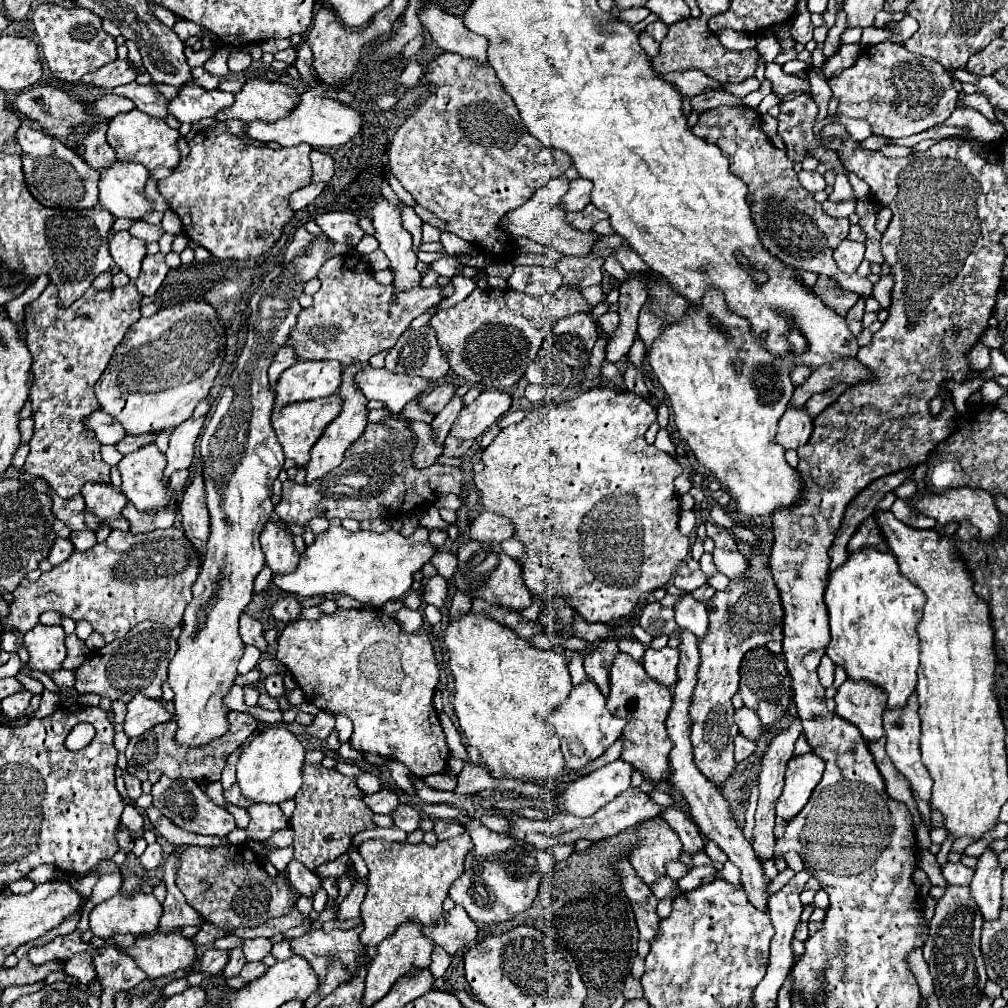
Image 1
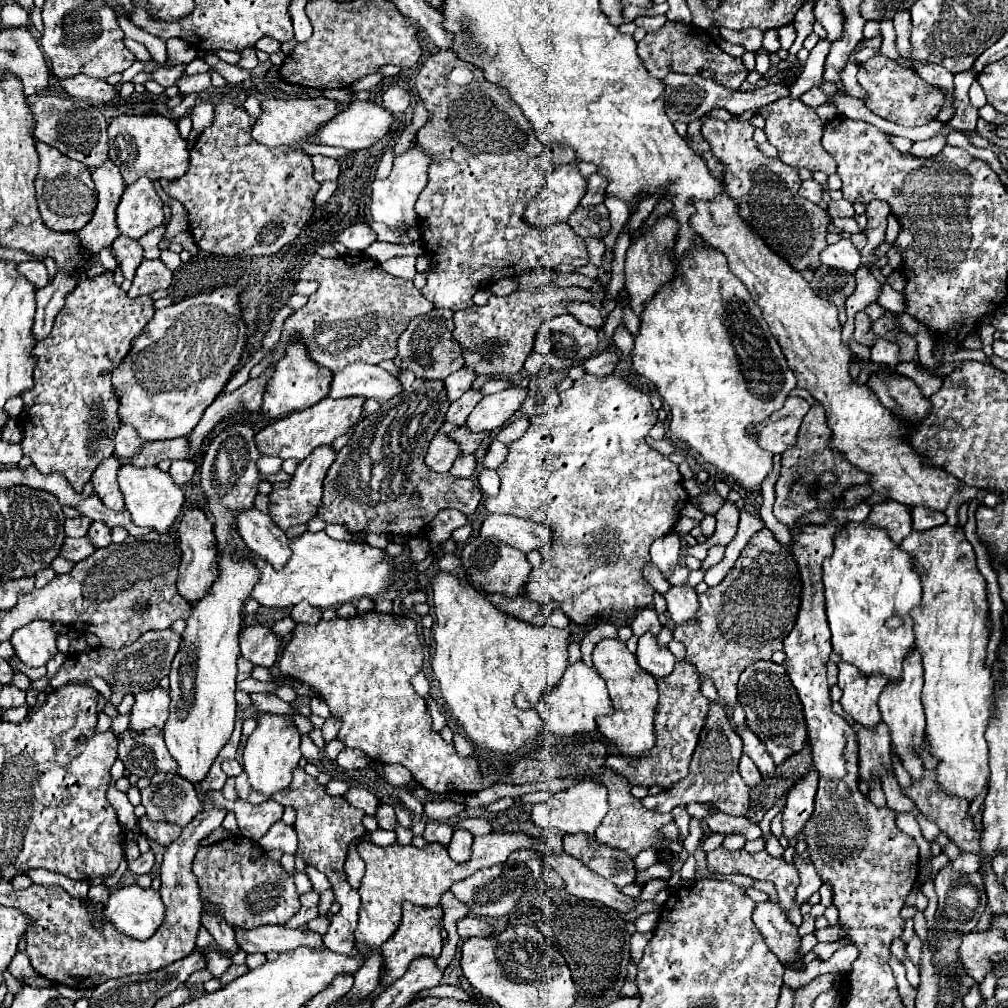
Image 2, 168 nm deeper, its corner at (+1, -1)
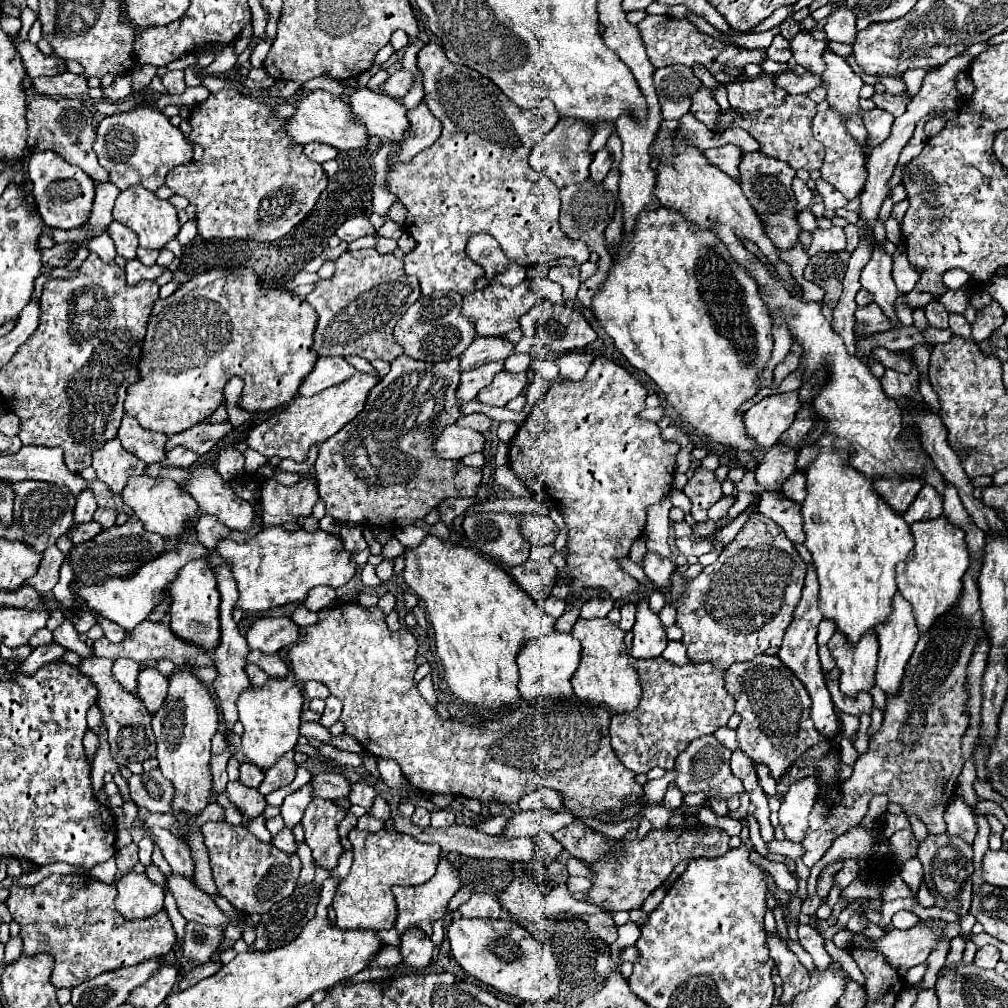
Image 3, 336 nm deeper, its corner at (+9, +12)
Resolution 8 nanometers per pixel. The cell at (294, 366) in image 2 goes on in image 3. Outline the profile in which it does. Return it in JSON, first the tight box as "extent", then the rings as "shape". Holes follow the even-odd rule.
{"extent":[126,267,318,435],"shape":[[[246,267],[234,268],[233,270],[225,269],[212,269],[192,278],[190,281],[180,285],[178,291],[168,297],[168,299],[160,299],[156,305],[154,305],[154,311],[150,315],[150,321],[148,321],[148,333],[146,333],[146,339],[144,339],[144,345],[142,345],[142,359],[140,359],[140,371],[142,371],[142,379],[138,383],[134,383],[128,391],[128,397],[126,397],[126,413],[132,415],[134,419],[138,419],[138,423],[144,427],[144,429],[150,429],[150,431],[160,431],[160,433],[166,433],[166,435],[174,435],[174,433],[182,433],[202,421],[206,421],[216,409],[220,403],[226,401],[224,397],[224,387],[226,383],[230,381],[230,377],[240,377],[244,381],[244,389],[242,389],[242,397],[240,397],[240,409],[244,411],[272,411],[284,403],[288,403],[292,397],[296,397],[298,393],[298,383],[302,383],[304,375],[308,375],[318,359],[316,351],[312,349],[312,343],[314,343],[314,329],[316,329],[316,323],[318,323],[318,315],[316,311],[310,307],[310,303],[306,303],[304,299],[300,299],[298,295],[294,295],[292,291],[288,289],[270,289],[266,293],[266,289],[260,285],[260,279],[256,277],[256,273],[252,269]]]}

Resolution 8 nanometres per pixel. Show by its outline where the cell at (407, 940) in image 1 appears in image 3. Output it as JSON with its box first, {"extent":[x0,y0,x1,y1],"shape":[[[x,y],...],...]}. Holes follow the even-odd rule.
{"extent":[392,853,462,935],"shape":[[[442,853],[440,855],[440,865],[438,865],[438,871],[436,875],[422,883],[422,885],[414,885],[414,887],[392,887],[394,891],[394,897],[396,897],[396,903],[398,903],[398,919],[396,919],[396,929],[398,929],[398,935],[404,933],[404,929],[408,927],[420,927],[422,931],[426,931],[426,935],[432,935],[432,923],[436,919],[442,919],[444,913],[446,913],[446,907],[448,907],[448,901],[452,899],[452,895],[462,887],[462,881],[460,881],[460,869],[456,869],[448,857]]]}

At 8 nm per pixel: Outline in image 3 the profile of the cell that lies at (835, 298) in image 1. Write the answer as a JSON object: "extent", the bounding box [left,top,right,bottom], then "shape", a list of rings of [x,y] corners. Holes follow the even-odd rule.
{"extent":[804,253,848,309],"shape":[[[816,253],[810,257],[804,277],[818,287],[826,291],[824,303],[832,309],[838,303],[838,297],[842,293],[842,279],[846,273],[846,263],[848,263],[848,253]]]}

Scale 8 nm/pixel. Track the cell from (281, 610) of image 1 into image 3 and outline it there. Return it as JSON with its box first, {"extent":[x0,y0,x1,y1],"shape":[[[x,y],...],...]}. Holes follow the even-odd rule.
{"extent":[302,587,336,611],"shape":[[[314,587],[314,591],[310,591],[310,599],[306,599],[306,603],[302,603],[302,605],[308,607],[310,611],[320,611],[320,609],[328,607],[334,599],[336,599],[334,587]]]}

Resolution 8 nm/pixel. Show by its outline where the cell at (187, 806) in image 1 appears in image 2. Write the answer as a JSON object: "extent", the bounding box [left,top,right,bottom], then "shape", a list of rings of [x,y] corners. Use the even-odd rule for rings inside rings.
{"extent":[140,774,202,826],"shape":[[[168,774],[162,784],[150,784],[140,790],[140,794],[150,820],[186,826],[202,812],[202,802],[198,800],[194,786],[180,774]]]}

